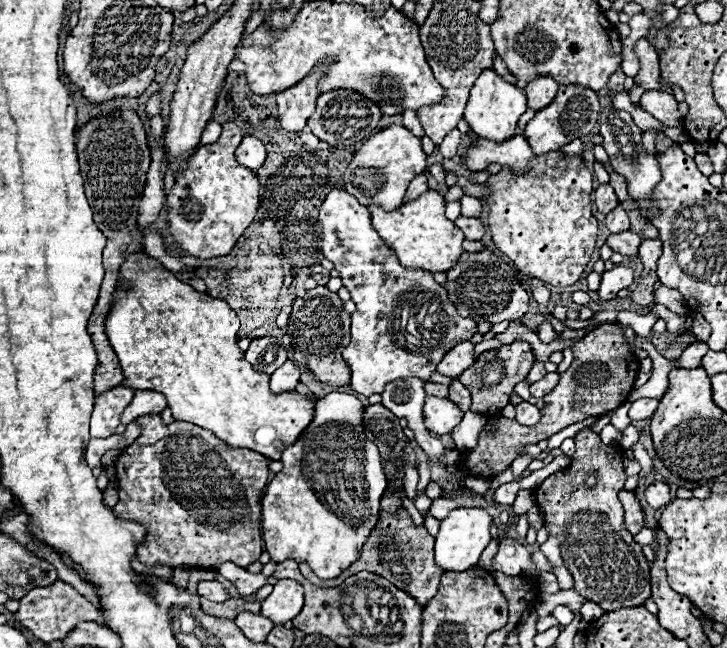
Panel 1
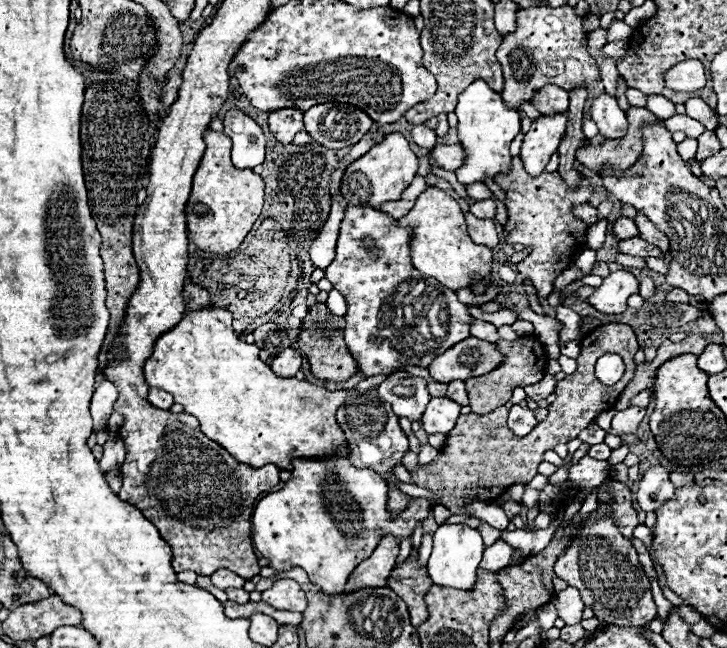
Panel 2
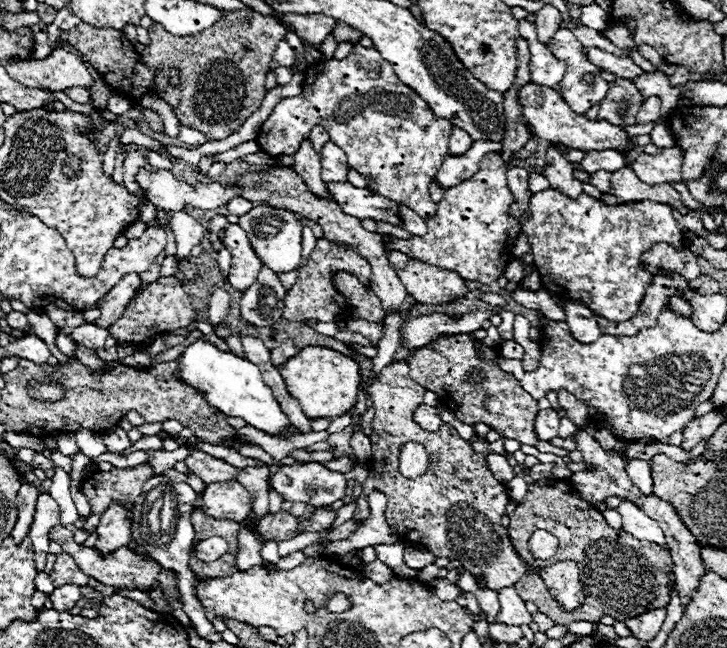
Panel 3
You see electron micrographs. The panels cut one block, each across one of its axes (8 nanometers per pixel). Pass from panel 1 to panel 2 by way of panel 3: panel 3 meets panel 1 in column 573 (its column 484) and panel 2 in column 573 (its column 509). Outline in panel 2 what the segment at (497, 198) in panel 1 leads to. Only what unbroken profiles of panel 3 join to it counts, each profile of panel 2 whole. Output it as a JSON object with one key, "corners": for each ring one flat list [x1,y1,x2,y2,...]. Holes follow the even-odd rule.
{"corners":[[520,156,512,158,510,170,498,174,494,182,502,188,506,196,508,218,502,228,504,240,514,246,522,244,532,248,532,252,518,264,518,272,528,278,540,296,548,296,552,292,552,284,558,274,574,264,578,252,586,248,586,232,588,224,572,214,574,206,588,204,594,190,590,186,590,178,582,174,582,180,576,188,570,188,558,172,542,172,540,176,530,176,524,170]]}

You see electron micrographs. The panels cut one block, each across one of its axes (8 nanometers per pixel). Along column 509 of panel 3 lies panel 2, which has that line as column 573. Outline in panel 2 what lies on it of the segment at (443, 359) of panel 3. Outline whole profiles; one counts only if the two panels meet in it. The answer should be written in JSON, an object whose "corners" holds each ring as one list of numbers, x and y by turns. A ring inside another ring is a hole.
{"corners":[[604,324,590,330,588,334,582,336,582,342,580,342,580,356,576,358,578,370,556,384,556,392,554,392,556,400,548,406,546,420,538,422,528,436,518,438,508,430,506,426,508,410,504,406,484,416,472,414,472,412,460,414,454,430,450,430,446,438,446,446,440,450,440,456,432,464,418,466,418,470,412,472,414,484,428,488,432,492,438,492,442,496,438,504,446,506,452,514,460,514,460,512,466,512,462,508,464,502,470,502,470,500,492,502,506,488,514,484,530,482,536,476,536,468,542,462,542,454,546,450,552,450,554,444,558,442,570,442,584,428,588,428,600,412,606,412,616,404,618,396,622,394,630,378,634,376,634,370,636,370,634,354,638,352,638,348,640,346,638,346,636,334,626,324],[608,352,620,354,626,364,626,372,622,380,612,386,604,386,594,376,596,360]]}

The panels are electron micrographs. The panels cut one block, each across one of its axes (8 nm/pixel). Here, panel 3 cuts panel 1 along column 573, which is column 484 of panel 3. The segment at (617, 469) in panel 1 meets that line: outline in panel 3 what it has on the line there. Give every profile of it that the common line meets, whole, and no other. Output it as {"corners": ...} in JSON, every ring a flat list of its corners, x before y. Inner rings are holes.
{"corners":[[350,344,348,348,352,350,354,362,360,366,360,386,366,390,376,410,376,418,372,420,374,458,368,462,370,476,362,484,362,498,358,498,354,518,364,520,370,516,366,496,372,490,380,490,388,498,384,512,388,522,406,540,424,544,424,548,438,558,460,560,470,574,482,574,492,590,514,586,526,572,526,564,514,552,508,530,500,524,510,502,506,486,492,476,484,458,460,438,451,424,442,422,440,430,428,432,414,422,414,412,422,404,426,388,412,380,404,360,388,364,374,380,370,380,372,360,356,352],[410,440,420,442,430,456,430,466,416,480,404,478,398,470,400,450]]}

